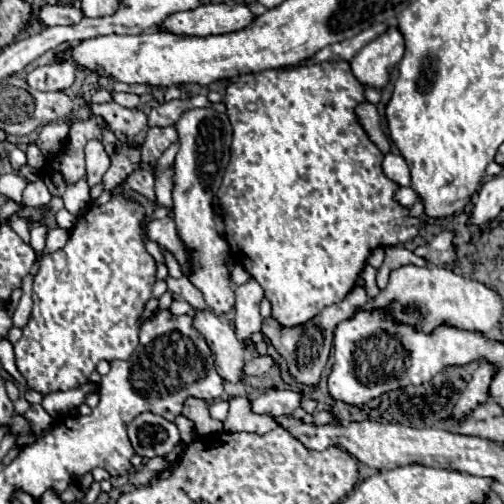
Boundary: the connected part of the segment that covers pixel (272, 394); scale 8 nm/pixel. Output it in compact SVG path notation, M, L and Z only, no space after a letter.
M270 390L252 400L252 410L256 414L268 416L282 416L292 414L302 402L302 394L294 390Z

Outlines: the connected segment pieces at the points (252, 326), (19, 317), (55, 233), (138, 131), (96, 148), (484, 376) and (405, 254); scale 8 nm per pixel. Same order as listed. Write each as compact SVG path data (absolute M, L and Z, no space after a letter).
M250 278L248 282L234 286L234 296L236 296L236 336L244 342L254 332L260 332L262 316L258 304L264 298L264 290L254 278Z
M28 274L24 280L22 280L22 298L20 298L20 304L12 316L12 322L14 326L18 328L24 328L28 318L30 318L30 312L32 312L32 274Z
M54 228L48 232L46 236L46 246L44 246L44 254L50 254L50 252L56 252L60 250L68 240L68 232L62 230L62 228Z
M106 102L92 106L92 112L106 122L106 126L116 134L120 142L134 142L134 144L144 142L148 130L148 118L142 110L138 108L130 110L122 108L120 104Z
M88 140L84 146L84 154L86 154L88 184L94 186L94 184L102 182L102 176L110 166L110 158L104 152L104 144L100 140Z
M482 362L478 366L478 370L472 374L472 380L468 382L466 390L460 394L456 406L450 412L452 420L456 420L456 422L464 420L476 406L480 406L480 404L484 404L488 400L488 396L490 396L488 388L490 388L490 382L492 382L494 374L496 374L494 364Z
M386 246L384 248L384 264L378 268L378 276L376 276L376 282L378 282L378 288L386 288L388 284L388 276L392 270L400 268L400 266L406 266L406 264L414 264L414 266L426 266L426 260L416 256L414 252L402 248L402 246Z

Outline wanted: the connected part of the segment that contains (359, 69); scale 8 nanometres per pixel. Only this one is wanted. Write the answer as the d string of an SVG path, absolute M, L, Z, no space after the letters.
M388 26L384 34L368 42L352 60L354 76L372 88L384 88L390 76L390 70L404 56L404 38L398 26Z

